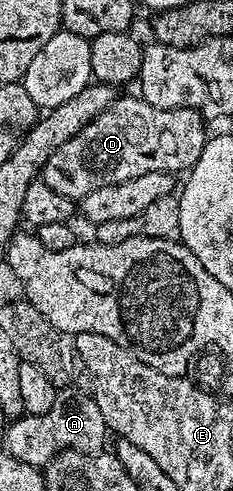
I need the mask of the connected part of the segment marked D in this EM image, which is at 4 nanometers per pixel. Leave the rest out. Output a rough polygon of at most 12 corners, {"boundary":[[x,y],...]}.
{"boundary":[[118,96],[53,150],[40,180],[80,199],[192,169],[195,109]]}

